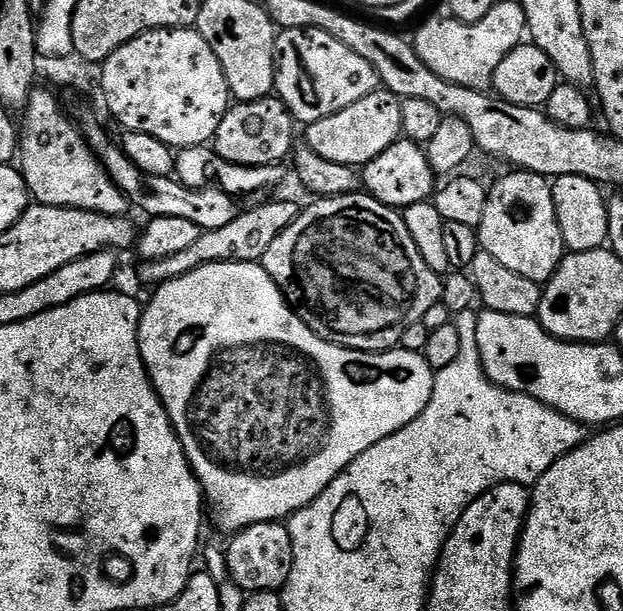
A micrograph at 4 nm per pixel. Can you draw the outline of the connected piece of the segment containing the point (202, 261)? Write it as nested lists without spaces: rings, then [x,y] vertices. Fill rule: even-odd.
[[[268,200],[257,208],[241,211],[234,222],[222,226],[222,230],[201,232],[200,237],[179,254],[170,254],[170,258],[143,261],[139,266],[140,280],[144,284],[159,286],[170,282],[174,278],[182,278],[194,270],[207,264],[254,264],[263,261],[266,250],[270,250],[274,238],[294,222],[294,218],[302,211],[301,205],[292,200]]]

